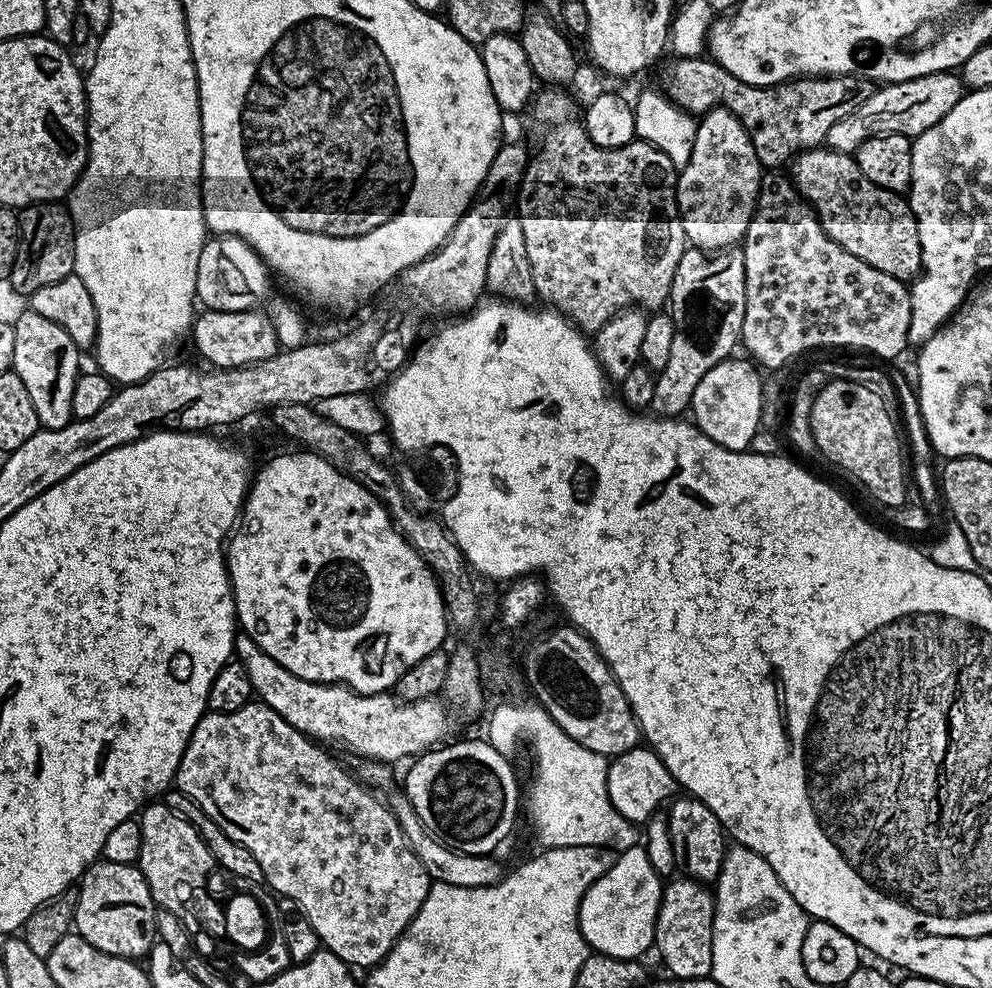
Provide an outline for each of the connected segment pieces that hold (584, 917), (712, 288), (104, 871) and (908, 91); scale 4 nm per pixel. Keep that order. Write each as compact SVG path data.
M643 846L621 851L614 866L586 890L580 903L580 929L592 952L601 952L619 960L635 961L636 956L653 947L655 920L663 896L665 881L650 866Z
M736 246L714 253L706 252L702 248L685 247L678 262L678 270L674 270L674 282L670 286L667 307L674 322L674 342L670 342L670 356L666 358L666 366L655 373L656 385L650 408L655 415L680 418L692 407L692 394L700 376L706 374L706 370L713 364L729 359L735 353L732 351L736 344L738 348L746 310L743 251Z
M101 859L91 864L78 881L80 897L76 907L75 935L106 954L144 958L157 943L158 911L150 886L136 864L119 864Z
M951 71L935 72L897 84L877 87L866 102L862 102L849 116L843 116L828 131L827 147L849 154L855 153L863 140L880 133L900 132L909 138L921 136L934 122L941 120L956 105L958 92L952 87L956 80Z

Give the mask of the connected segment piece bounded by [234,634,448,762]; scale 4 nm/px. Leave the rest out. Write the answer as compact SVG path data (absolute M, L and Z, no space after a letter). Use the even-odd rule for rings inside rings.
M243 634L236 637L234 656L246 666L246 674L250 674L252 690L258 697L259 703L270 706L270 710L282 714L282 718L286 718L290 726L294 726L304 735L311 736L320 742L337 740L338 743L345 744L350 751L357 752L360 756L368 756L364 758L369 758L371 761L393 762L392 760L405 759L404 761L407 761L409 758L415 758L421 752L437 747L448 732L448 712L444 709L446 704L443 699L406 702L399 696L388 692L363 696L361 692L355 692L352 688L344 687L343 684L319 684L313 680L298 678L298 674L290 674L286 666L274 662L274 658L266 654L266 650L262 650L249 636Z

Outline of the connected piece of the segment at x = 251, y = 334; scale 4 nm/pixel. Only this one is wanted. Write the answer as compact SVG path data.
M260 310L246 312L213 312L201 311L195 317L190 329L190 340L209 360L213 369L245 368L247 364L257 364L266 358L276 355L278 351L278 328L273 317L263 316Z

